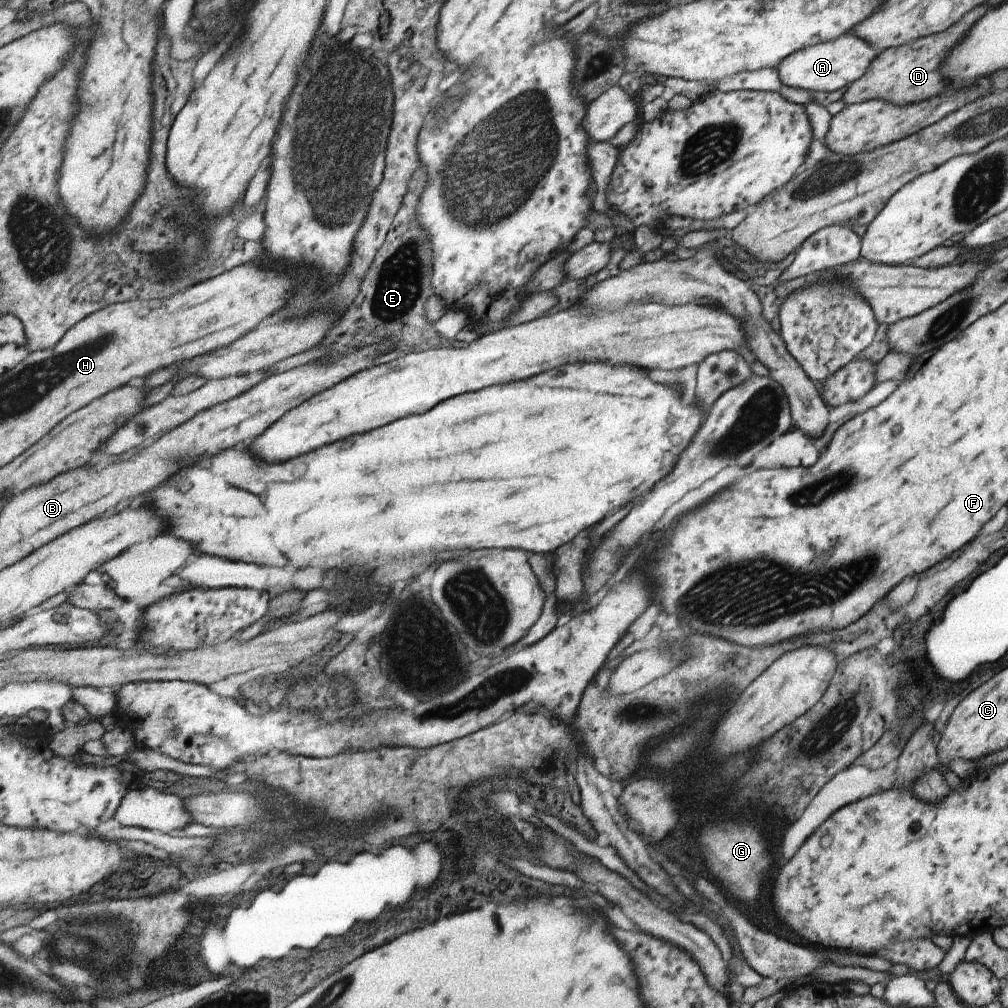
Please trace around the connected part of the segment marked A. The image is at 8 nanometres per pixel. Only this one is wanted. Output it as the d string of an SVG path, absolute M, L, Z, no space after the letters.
M848 33L831 42L819 42L813 46L805 46L795 54L789 54L783 62L777 64L776 70L779 72L781 85L828 93L845 88L861 78L875 58L877 50L873 50L863 38Z

